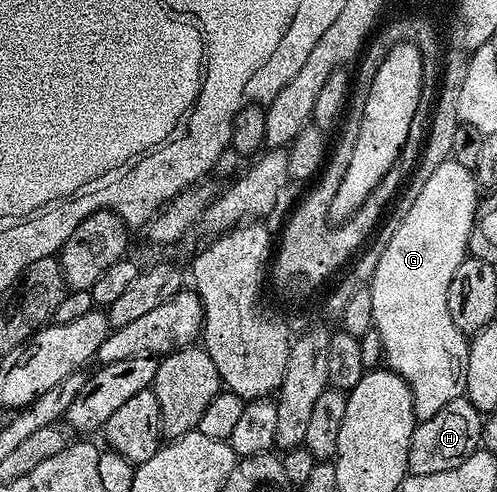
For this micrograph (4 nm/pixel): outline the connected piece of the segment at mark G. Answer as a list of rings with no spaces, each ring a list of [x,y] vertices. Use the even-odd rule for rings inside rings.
[[[451,157],[419,186],[416,200],[409,205],[396,232],[389,237],[384,252],[375,260],[370,290],[373,297],[372,326],[382,337],[384,363],[404,378],[412,394],[416,418],[423,421],[434,417],[438,409],[464,395],[469,340],[458,329],[458,325],[454,325],[454,317],[450,317],[448,290],[458,265],[462,265],[468,255],[470,229],[476,220],[478,206],[478,182],[467,166]]]

